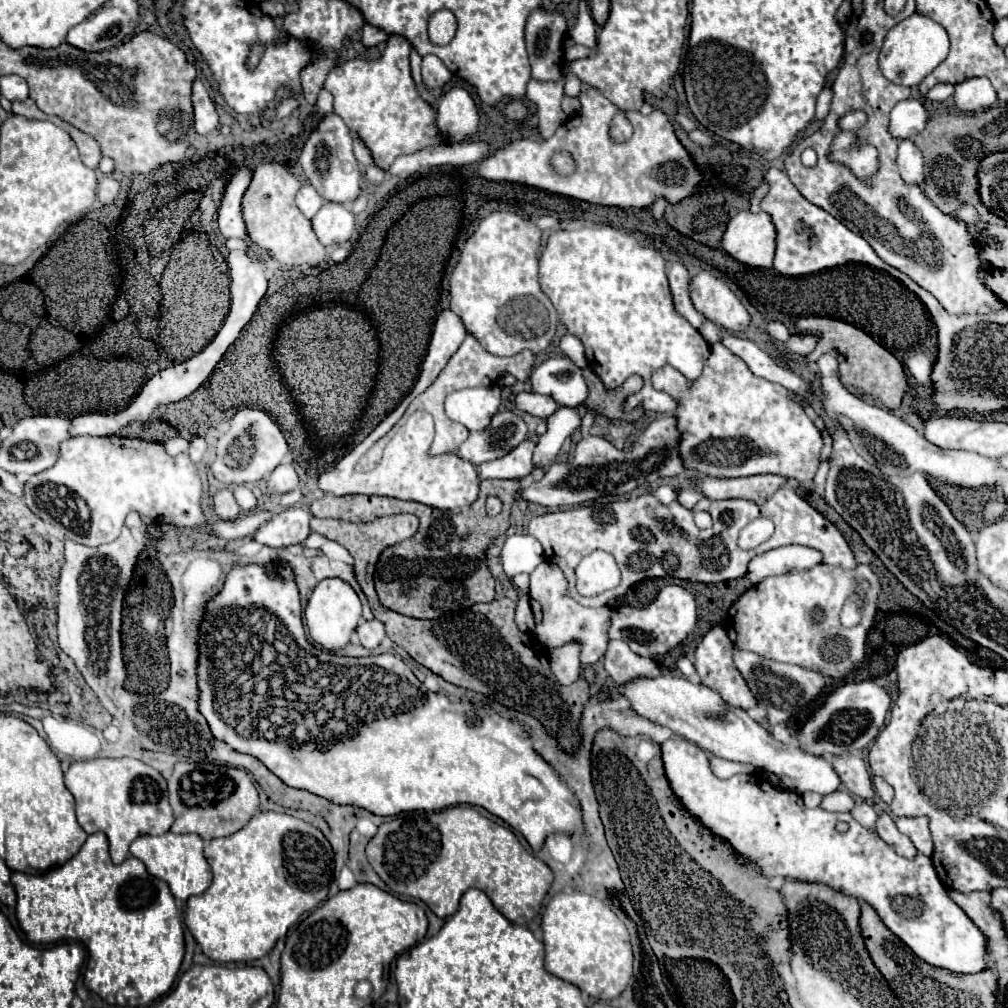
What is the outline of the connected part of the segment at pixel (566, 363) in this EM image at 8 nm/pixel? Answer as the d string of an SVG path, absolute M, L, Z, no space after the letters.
M567 356L547 358L537 368L533 368L529 380L533 392L547 394L561 406L579 408L589 394L583 370Z

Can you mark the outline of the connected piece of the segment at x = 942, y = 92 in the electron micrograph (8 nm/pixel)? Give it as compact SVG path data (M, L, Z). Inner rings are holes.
M937 84L935 88L931 88L923 98L931 100L931 102L943 102L945 98L949 98L953 94L955 86L953 84Z

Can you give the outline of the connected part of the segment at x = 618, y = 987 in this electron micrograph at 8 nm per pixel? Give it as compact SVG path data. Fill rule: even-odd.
M573 890L555 894L541 918L545 944L545 970L575 984L597 1000L619 996L633 976L633 952L629 932L617 914L599 898Z

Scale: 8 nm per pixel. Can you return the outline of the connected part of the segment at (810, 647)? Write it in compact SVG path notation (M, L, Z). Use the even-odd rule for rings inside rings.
M817 564L801 572L769 576L749 588L729 608L725 626L729 640L741 650L749 650L771 660L797 664L829 678L841 678L853 668L853 664L864 660L865 638L875 618L879 592L879 580L865 564L859 564L855 570ZM857 580L869 582L861 608L861 622L853 628L843 628L839 622L839 612L845 600L853 594Z

